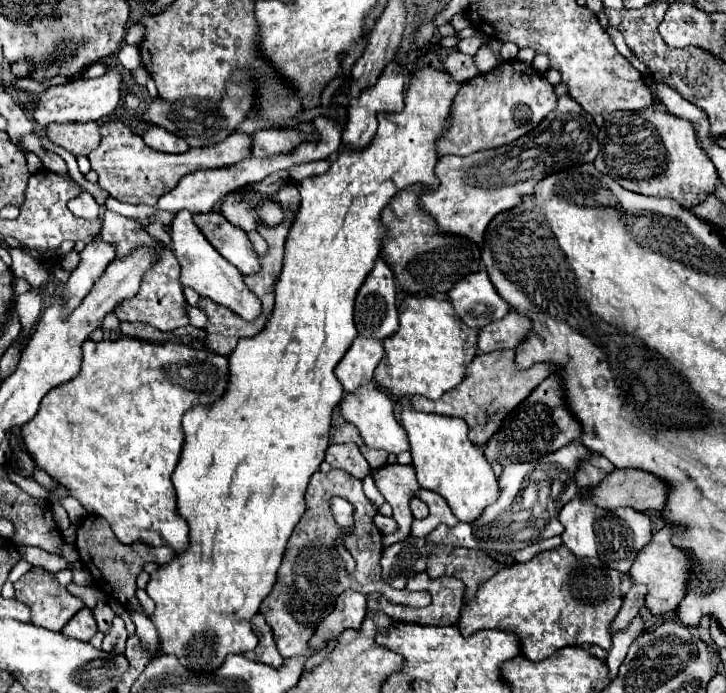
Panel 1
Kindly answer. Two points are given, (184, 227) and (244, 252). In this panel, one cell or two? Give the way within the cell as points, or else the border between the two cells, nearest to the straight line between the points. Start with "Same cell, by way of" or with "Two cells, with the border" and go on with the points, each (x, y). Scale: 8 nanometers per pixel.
Two cells, with the border (193, 214), (194, 223), (204, 234), (204, 237), (212, 244), (212, 247), (217, 249), (224, 259), (235, 265), (243, 275)

